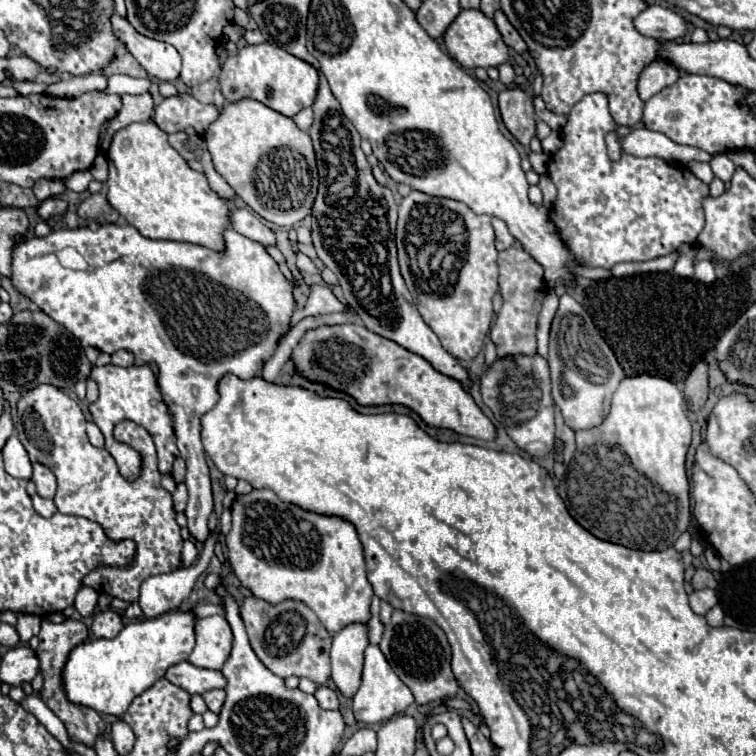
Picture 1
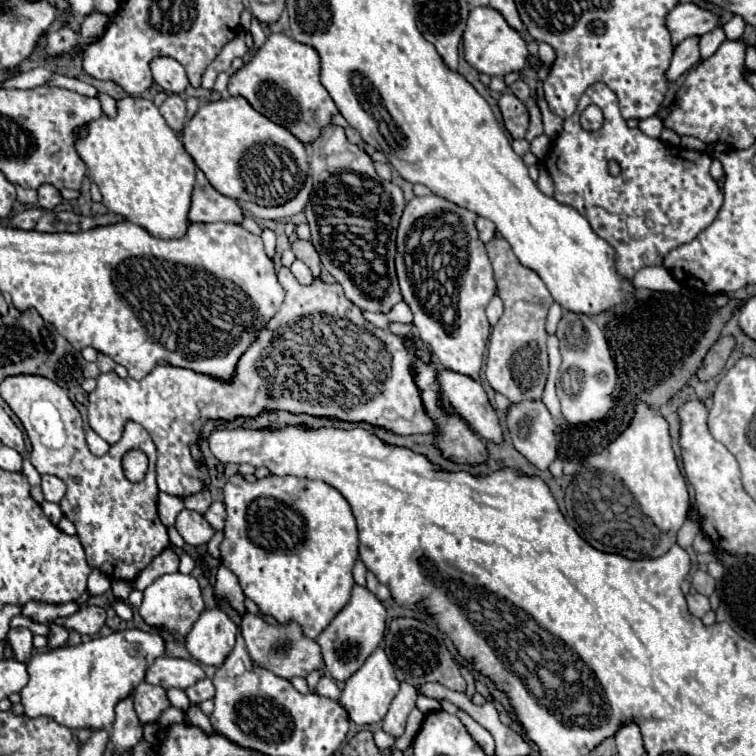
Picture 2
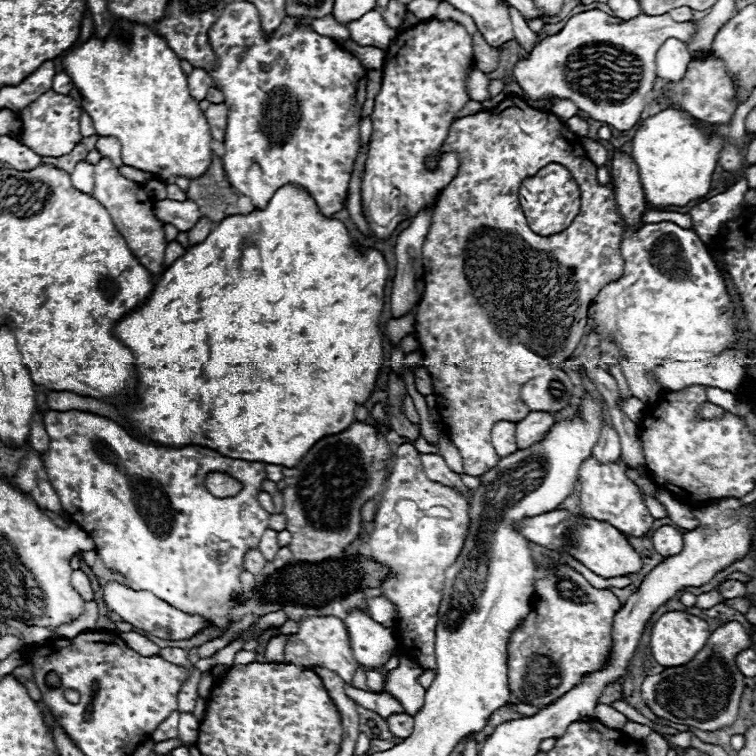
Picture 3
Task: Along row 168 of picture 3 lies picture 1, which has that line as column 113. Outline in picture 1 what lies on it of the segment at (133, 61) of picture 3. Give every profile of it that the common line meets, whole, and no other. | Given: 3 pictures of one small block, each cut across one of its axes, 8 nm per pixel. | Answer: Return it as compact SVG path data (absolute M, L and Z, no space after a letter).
M152 120L150 122L140 122L140 124L130 124L126 128L122 128L120 132L114 134L112 138L112 144L110 144L110 150L108 150L108 170L110 170L110 176L108 176L108 202L128 220L128 224L132 224L142 236L146 238L154 238L154 240L178 240L178 242L190 242L190 244L200 244L200 246L206 246L210 250L216 250L216 252L224 252L224 230L230 226L230 214L232 214L232 204L224 198L220 198L210 186L208 186L208 180L202 172L196 172L192 170L186 160L168 144L168 134L164 130L160 130Z

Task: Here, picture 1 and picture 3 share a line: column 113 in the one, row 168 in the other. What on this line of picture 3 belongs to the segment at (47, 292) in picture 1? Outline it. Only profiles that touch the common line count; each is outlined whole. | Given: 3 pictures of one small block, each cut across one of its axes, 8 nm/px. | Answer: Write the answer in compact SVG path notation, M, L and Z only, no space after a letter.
M232 2L224 8L222 16L218 18L218 22L210 28L208 32L210 36L210 44L212 50L216 52L216 56L220 58L220 66L210 72L210 76L214 78L216 86L224 92L224 104L228 106L228 126L226 126L226 136L224 136L224 156L222 156L222 164L224 164L224 172L228 176L228 182L234 186L234 190L242 196L248 196L252 200L252 204L256 208L264 208L272 194L286 186L286 184L294 184L294 186L302 186L316 202L318 212L322 216L332 216L336 212L340 212L346 206L346 196L348 196L348 186L350 186L350 178L352 178L352 170L354 170L354 162L360 150L360 118L362 118L362 104L366 100L366 70L360 66L360 62L344 52L332 38L328 36L320 36L316 32L310 30L310 26L300 24L300 18L284 18L282 24L278 26L278 30L272 36L266 36L260 30L260 18L258 18L258 10L250 4L250 2Z

